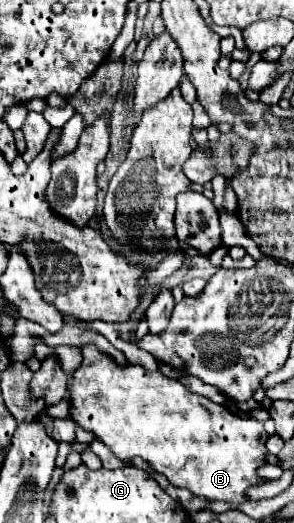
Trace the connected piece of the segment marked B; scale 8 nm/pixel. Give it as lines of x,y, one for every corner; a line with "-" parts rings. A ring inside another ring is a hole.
84,346
82,356
82,366
74,372
72,384
68,386
72,420
78,422
84,430
94,432
96,438
102,440
120,460
140,456
150,462
156,472
164,474
170,484
188,488
192,494
206,500
222,500
230,504
242,504
250,500
246,494
248,488
268,482
256,474
258,468
266,464
268,452
268,434
260,422
240,418
226,406
190,392
178,380
166,378
164,374
144,374
140,366
120,368
96,346

